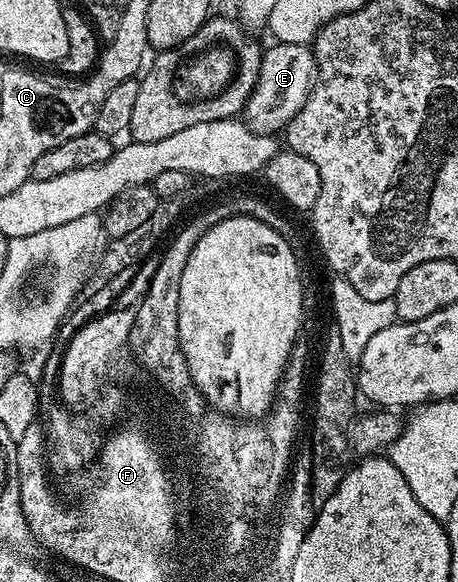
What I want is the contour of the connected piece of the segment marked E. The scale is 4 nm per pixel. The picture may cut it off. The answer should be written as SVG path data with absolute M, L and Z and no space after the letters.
M271 43L263 49L261 59L261 71L247 100L247 106L243 108L242 116L245 123L254 133L275 135L286 130L290 121L301 111L305 99L311 93L311 87L315 84L315 55L306 45L297 43Z

